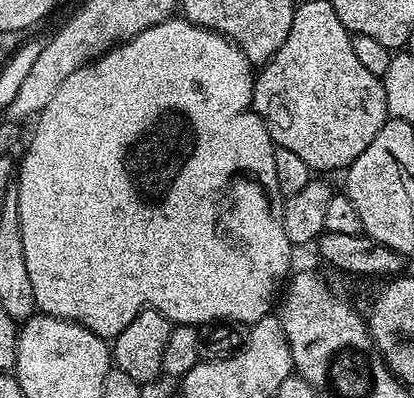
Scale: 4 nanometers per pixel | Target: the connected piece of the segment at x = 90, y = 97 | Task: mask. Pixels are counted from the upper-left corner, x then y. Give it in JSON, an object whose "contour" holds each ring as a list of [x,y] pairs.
{"contour":[[[171,16],[165,22],[140,32],[130,42],[124,42],[122,45],[114,47],[113,50],[103,54],[101,58],[95,58],[93,62],[82,66],[76,72],[72,72],[72,76],[68,76],[68,80],[64,80],[64,84],[60,84],[60,88],[56,88],[56,96],[52,96],[52,100],[48,100],[48,104],[42,109],[41,114],[37,115],[36,121],[33,123],[33,125],[35,124],[34,135],[30,138],[30,147],[27,148],[22,162],[20,158],[20,165],[16,170],[18,203],[20,204],[20,228],[24,232],[24,264],[28,264],[28,276],[32,280],[32,292],[36,292],[36,304],[41,313],[48,314],[52,318],[64,318],[67,322],[77,322],[84,328],[91,330],[96,336],[112,340],[117,334],[124,332],[124,328],[128,328],[128,324],[132,324],[132,320],[136,320],[136,316],[141,310],[147,308],[159,310],[163,316],[170,319],[171,323],[196,327],[212,322],[253,324],[259,322],[261,318],[267,317],[273,311],[270,310],[273,306],[275,309],[276,299],[291,273],[290,250],[292,251],[292,244],[284,232],[284,220],[282,219],[284,195],[277,186],[276,159],[273,155],[275,144],[270,138],[268,128],[262,122],[262,117],[252,109],[255,77],[252,63],[246,59],[242,49],[234,45],[229,38],[225,38],[224,35],[218,34],[215,30],[205,30],[203,26],[187,22],[185,17]]]}

